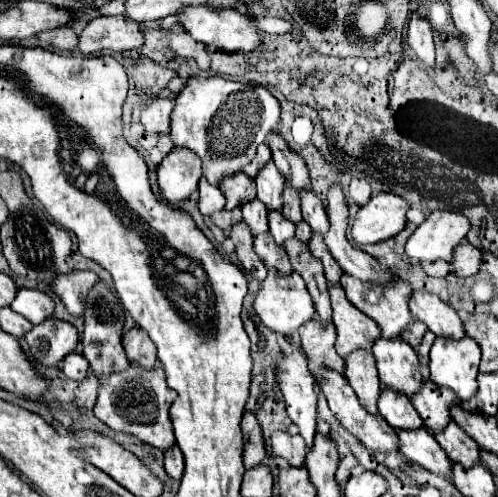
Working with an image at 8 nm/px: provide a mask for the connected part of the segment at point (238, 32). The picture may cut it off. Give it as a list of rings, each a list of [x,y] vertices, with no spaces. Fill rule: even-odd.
[[[188,6],[180,14],[182,26],[196,40],[206,44],[212,50],[224,52],[252,52],[262,44],[262,32],[250,22],[248,14],[240,14],[238,10],[210,10],[208,6]]]

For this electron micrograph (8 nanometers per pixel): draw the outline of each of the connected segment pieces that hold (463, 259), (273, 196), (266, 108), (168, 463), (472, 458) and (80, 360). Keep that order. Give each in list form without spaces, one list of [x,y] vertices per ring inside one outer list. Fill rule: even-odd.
[[[462,240],[462,244],[454,250],[454,262],[452,270],[456,276],[474,276],[480,270],[482,264],[482,250],[472,246],[468,240]]]
[[[272,160],[256,174],[254,182],[256,182],[256,188],[258,188],[258,198],[266,204],[266,208],[268,210],[280,210],[282,208],[284,178],[280,176],[280,172],[272,164]]]
[[[192,76],[176,96],[170,128],[174,146],[186,146],[196,152],[202,160],[204,176],[218,186],[222,176],[240,172],[252,160],[256,146],[266,142],[270,130],[280,128],[280,104],[264,86],[254,82]]]
[[[130,362],[130,368],[126,368],[124,372],[112,372],[112,376],[104,376],[104,380],[100,380],[94,416],[116,432],[132,434],[138,440],[144,440],[146,444],[160,450],[168,448],[164,458],[166,472],[170,474],[172,480],[180,480],[184,474],[184,458],[180,448],[174,444],[174,432],[170,422],[170,406],[174,398],[176,398],[176,392],[166,386],[164,370],[160,368],[160,362],[152,370],[140,368],[140,364]]]
[[[454,420],[448,424],[448,428],[444,428],[444,432],[436,432],[434,438],[440,442],[452,462],[460,462],[464,468],[470,468],[478,462],[480,446]]]
[[[72,352],[62,360],[60,368],[70,380],[82,380],[88,374],[88,360],[80,352]]]

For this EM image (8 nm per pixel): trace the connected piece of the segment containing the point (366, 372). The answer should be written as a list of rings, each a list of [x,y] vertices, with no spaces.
[[[350,352],[348,356],[344,356],[344,364],[346,364],[346,380],[352,386],[352,390],[356,392],[360,404],[376,414],[376,402],[380,396],[380,380],[376,376],[376,362],[372,352]]]

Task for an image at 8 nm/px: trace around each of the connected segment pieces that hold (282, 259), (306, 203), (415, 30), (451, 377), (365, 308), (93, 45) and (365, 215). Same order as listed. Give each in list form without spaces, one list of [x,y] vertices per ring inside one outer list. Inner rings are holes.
[[[264,232],[264,236],[256,236],[254,238],[254,250],[256,250],[256,254],[262,258],[262,262],[266,266],[274,266],[282,274],[290,274],[292,272],[288,254],[284,252],[284,248],[274,244],[270,232]]]
[[[308,190],[308,192],[300,192],[300,200],[302,200],[304,220],[312,226],[314,232],[324,236],[328,232],[328,216],[326,216],[326,208],[320,196],[314,190]]]
[[[414,12],[410,16],[410,24],[408,24],[408,44],[414,50],[414,54],[428,66],[434,64],[434,40],[432,40],[432,28],[430,22],[420,16],[418,12]]]
[[[470,336],[460,340],[436,338],[430,348],[430,380],[454,390],[460,400],[476,394],[478,364],[480,346]]]
[[[342,274],[340,286],[344,288],[348,300],[350,300],[358,310],[362,310],[366,316],[370,316],[370,318],[378,324],[378,328],[382,330],[382,336],[384,336],[384,338],[396,338],[396,336],[400,336],[402,330],[404,330],[406,326],[410,326],[412,320],[414,320],[412,314],[408,312],[408,298],[410,298],[410,294],[412,294],[412,288],[410,288],[410,284],[408,284],[406,280],[402,280],[402,278],[392,280],[392,284],[382,286],[382,284],[364,284],[362,280],[356,280],[356,278],[348,276],[348,274]]]
[[[100,16],[92,20],[80,36],[80,52],[90,54],[104,48],[110,50],[134,50],[144,44],[140,24],[124,20],[124,16]]]
[[[390,192],[374,194],[364,204],[352,224],[352,238],[356,244],[376,244],[388,240],[404,230],[408,202]]]

